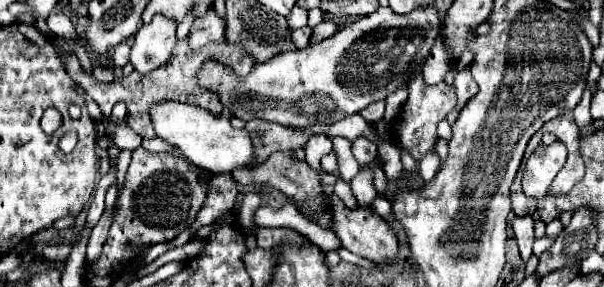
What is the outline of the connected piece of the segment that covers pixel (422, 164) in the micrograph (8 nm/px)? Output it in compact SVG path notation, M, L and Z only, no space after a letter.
M436 152L428 153L419 162L419 173L421 177L426 181L431 181L436 175L438 168L440 166L441 159Z

